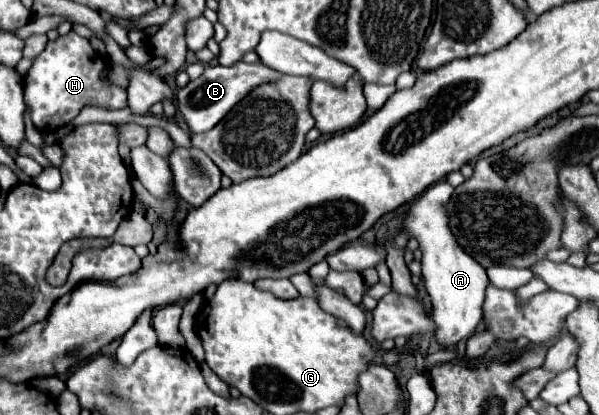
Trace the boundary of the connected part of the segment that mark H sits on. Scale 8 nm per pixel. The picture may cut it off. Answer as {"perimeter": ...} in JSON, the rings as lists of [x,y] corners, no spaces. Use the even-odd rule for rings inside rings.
{"perimeter":[[[72,30],[67,36],[59,36],[53,42],[47,42],[45,50],[33,60],[27,76],[25,76],[25,98],[31,106],[31,120],[39,130],[53,130],[63,124],[69,124],[85,106],[98,106],[106,110],[127,108],[127,90],[121,86],[108,84],[103,80],[107,70],[107,58],[99,56],[87,38],[75,34]]]}

